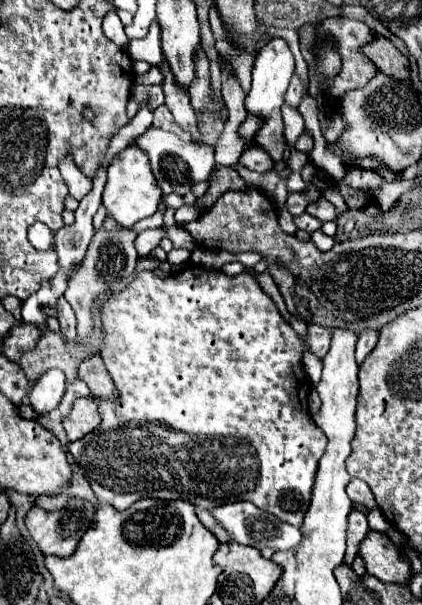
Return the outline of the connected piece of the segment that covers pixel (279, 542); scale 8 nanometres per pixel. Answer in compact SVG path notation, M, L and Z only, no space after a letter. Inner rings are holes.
M249 501L227 503L227 505L221 505L221 507L215 507L211 513L217 519L217 523L231 535L231 539L241 543L241 545L251 545L251 547L257 547L257 549L271 547L275 551L283 551L283 549L295 547L301 541L301 531L297 527L291 527L291 525L279 521L275 515L261 511L259 507L255 507Z

